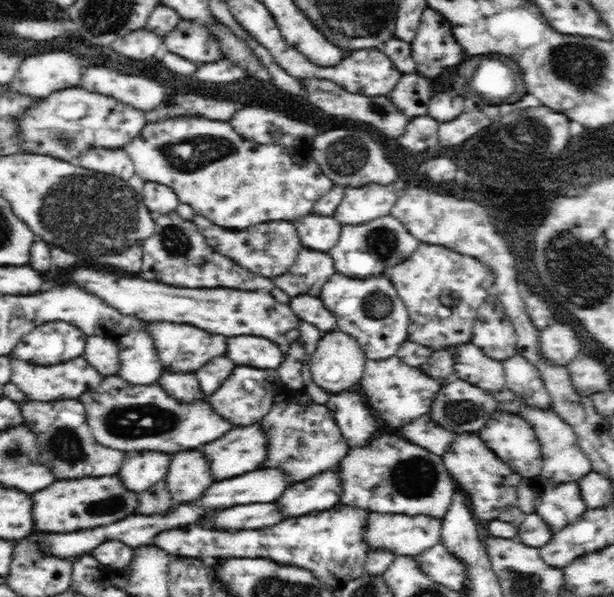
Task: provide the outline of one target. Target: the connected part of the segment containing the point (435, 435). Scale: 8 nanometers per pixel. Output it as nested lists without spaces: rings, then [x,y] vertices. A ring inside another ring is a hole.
[[[425,414],[417,418],[415,422],[402,426],[402,436],[409,439],[415,446],[428,450],[431,454],[442,455],[455,438],[455,432],[443,430],[435,422],[431,422],[430,416]]]

